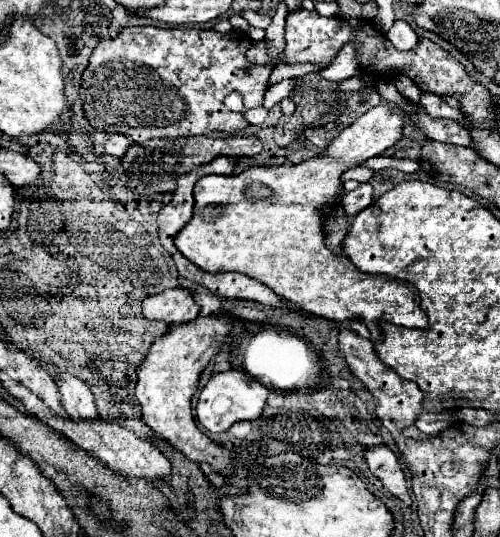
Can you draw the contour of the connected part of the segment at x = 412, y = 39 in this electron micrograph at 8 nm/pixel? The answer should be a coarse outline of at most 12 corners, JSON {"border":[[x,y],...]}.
{"border":[[396,21],[386,37],[400,49],[414,49],[418,35],[404,21]]}

